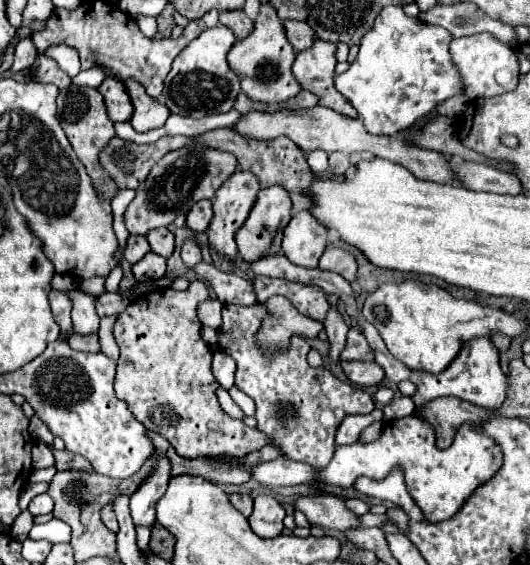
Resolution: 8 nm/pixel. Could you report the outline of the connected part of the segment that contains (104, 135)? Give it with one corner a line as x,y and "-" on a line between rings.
71,85
71,87
63,89
57,97
57,115
59,115
61,127
67,135
73,151
77,153
79,161
85,165
87,175
93,181
93,189
97,191
97,197
111,201
119,193
119,187
117,187
117,181
113,177
109,177
107,171
103,169
103,165
99,163
99,153
113,139
115,129
113,129
113,121
107,117
101,93
93,87
75,87
75,85

